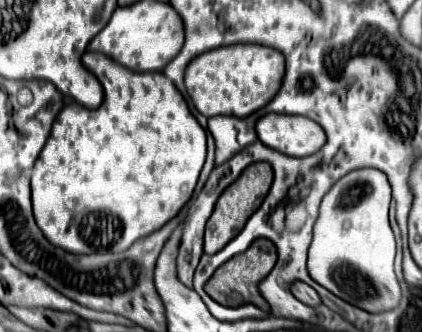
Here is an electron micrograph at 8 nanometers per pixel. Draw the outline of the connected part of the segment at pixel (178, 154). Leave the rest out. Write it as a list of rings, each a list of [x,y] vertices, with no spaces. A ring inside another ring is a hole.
[[[86,51],[82,55],[82,63],[88,71],[92,71],[98,81],[104,87],[104,101],[98,109],[88,109],[78,103],[66,105],[58,117],[52,124],[52,133],[34,165],[34,173],[32,173],[32,209],[34,209],[34,219],[38,223],[38,227],[42,229],[42,233],[46,235],[46,239],[52,245],[58,245],[70,253],[78,253],[78,255],[86,255],[86,253],[122,253],[126,251],[134,241],[148,237],[150,233],[158,231],[164,223],[168,223],[170,219],[174,219],[178,215],[178,211],[188,203],[188,199],[194,193],[200,169],[204,165],[206,159],[206,131],[198,125],[198,121],[192,117],[192,113],[188,111],[186,101],[182,99],[182,95],[178,93],[178,89],[174,87],[174,83],[164,77],[164,73],[132,73],[130,69],[114,63],[112,59],[108,59],[102,53],[94,53],[94,51]]]

